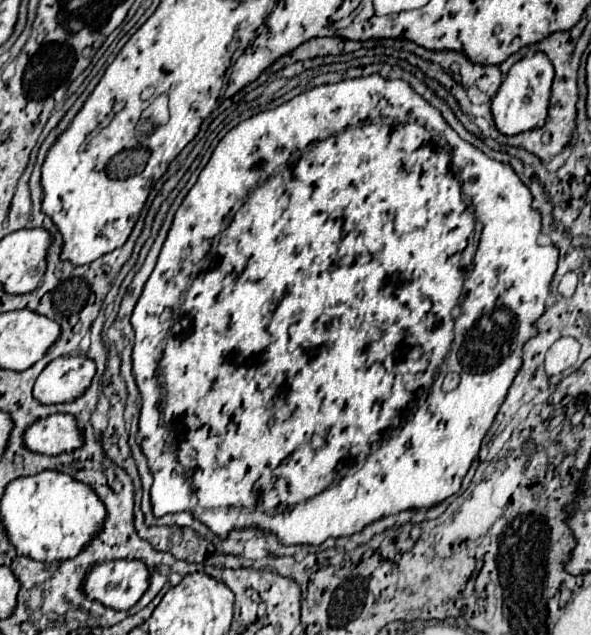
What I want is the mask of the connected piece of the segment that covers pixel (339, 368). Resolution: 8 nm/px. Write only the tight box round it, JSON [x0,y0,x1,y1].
[131,73,559,545]

